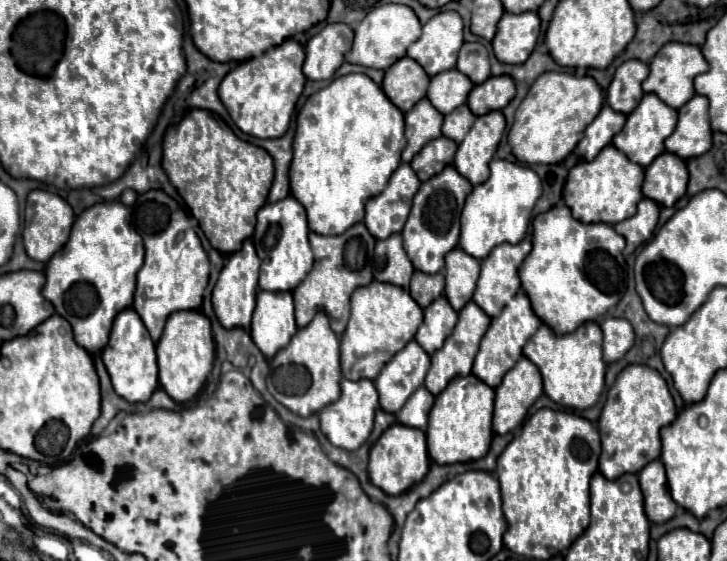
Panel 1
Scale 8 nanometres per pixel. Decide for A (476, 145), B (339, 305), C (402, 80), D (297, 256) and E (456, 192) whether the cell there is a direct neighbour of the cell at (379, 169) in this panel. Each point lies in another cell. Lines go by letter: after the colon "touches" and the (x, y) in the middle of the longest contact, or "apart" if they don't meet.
A: apart
B: touches (336, 234)
C: touches (390, 100)
D: touches (304, 209)
E: apart

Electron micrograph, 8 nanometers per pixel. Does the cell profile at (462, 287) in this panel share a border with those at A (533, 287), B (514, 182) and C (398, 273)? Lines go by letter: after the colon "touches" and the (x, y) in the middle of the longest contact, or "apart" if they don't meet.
A: apart
B: touches (468, 254)
C: apart

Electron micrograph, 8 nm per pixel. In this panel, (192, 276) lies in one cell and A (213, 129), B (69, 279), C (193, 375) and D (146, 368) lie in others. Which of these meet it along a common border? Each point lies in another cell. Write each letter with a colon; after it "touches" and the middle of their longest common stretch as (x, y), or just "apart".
A: touches (191, 216)
B: touches (143, 257)
C: touches (169, 315)
D: touches (144, 325)

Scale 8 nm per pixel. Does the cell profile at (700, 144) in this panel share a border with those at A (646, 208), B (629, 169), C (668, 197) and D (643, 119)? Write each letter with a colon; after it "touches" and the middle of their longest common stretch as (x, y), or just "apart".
A: apart
B: apart
C: touches (676, 154)
D: touches (673, 130)

